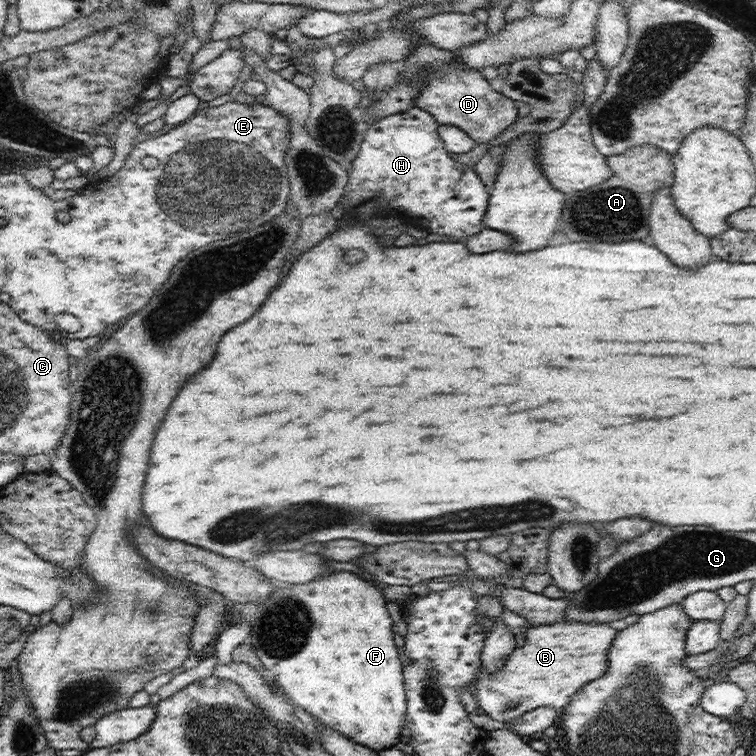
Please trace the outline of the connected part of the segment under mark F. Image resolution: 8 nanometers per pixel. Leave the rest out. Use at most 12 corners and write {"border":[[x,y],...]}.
{"border":[[275,587],[250,633],[320,724],[394,747],[407,700],[382,590]]}

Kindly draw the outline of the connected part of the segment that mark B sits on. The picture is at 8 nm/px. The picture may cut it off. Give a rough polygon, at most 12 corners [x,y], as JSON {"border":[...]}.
{"border":[[530,627],[504,666],[479,668],[485,714],[561,711],[606,672],[619,631]]}

